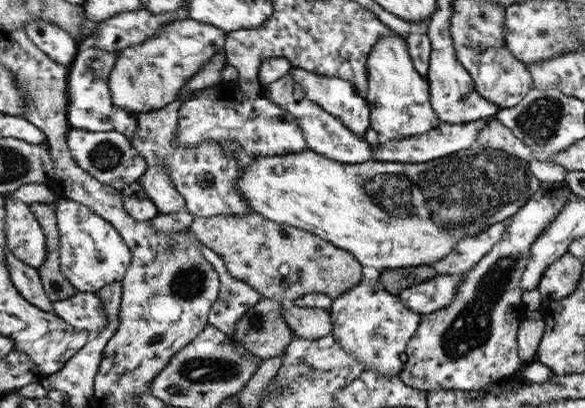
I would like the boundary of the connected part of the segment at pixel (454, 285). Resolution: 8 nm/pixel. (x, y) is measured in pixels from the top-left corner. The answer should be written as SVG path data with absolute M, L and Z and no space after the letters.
M435 275L423 283L404 289L399 301L419 315L430 314L449 307L460 291L463 275Z

